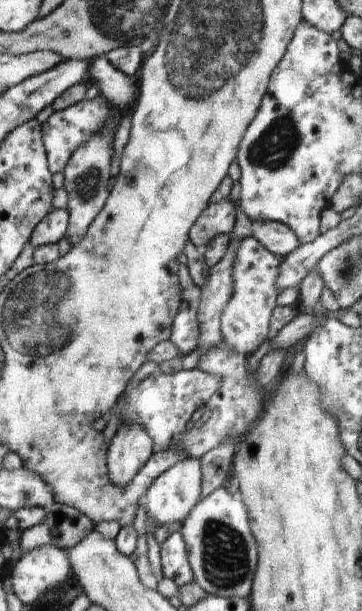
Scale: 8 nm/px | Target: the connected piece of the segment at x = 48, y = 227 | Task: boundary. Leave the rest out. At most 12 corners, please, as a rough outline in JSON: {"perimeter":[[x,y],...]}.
{"perimeter":[[52,209],[33,232],[34,249],[58,244],[69,230],[67,209]]}

